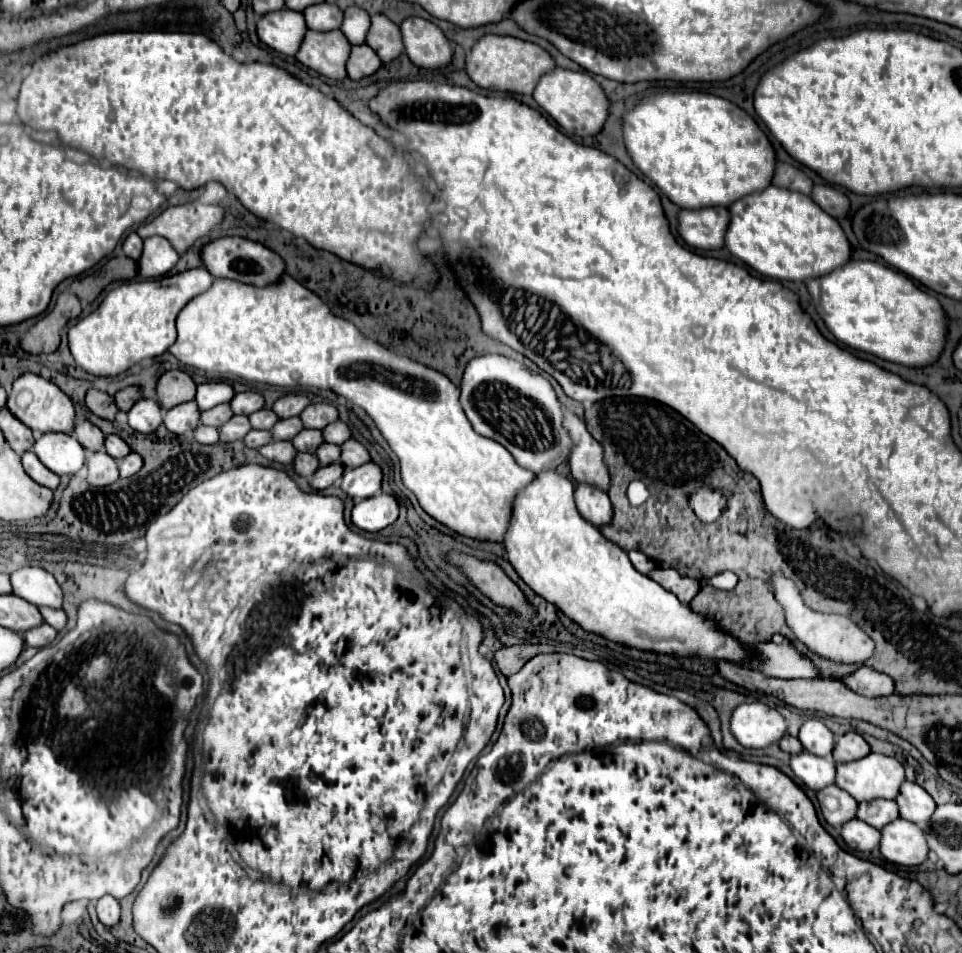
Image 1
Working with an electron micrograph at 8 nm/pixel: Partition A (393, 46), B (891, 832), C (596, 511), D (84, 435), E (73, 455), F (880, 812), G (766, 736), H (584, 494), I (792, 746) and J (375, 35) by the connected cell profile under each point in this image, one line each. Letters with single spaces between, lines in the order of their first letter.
A J
B
C H
D
E
F
G
I

